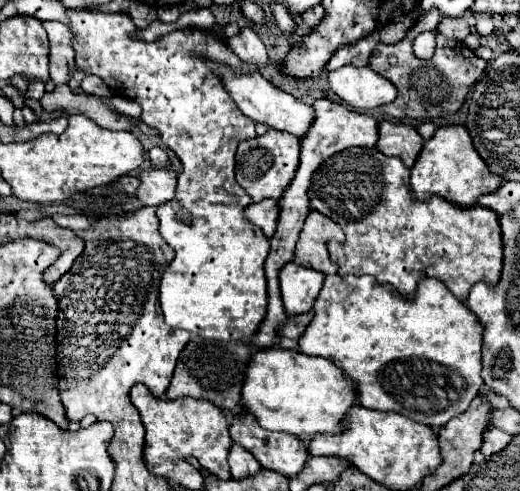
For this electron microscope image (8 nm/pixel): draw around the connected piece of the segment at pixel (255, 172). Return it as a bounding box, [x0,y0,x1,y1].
[235,129,299,203]

